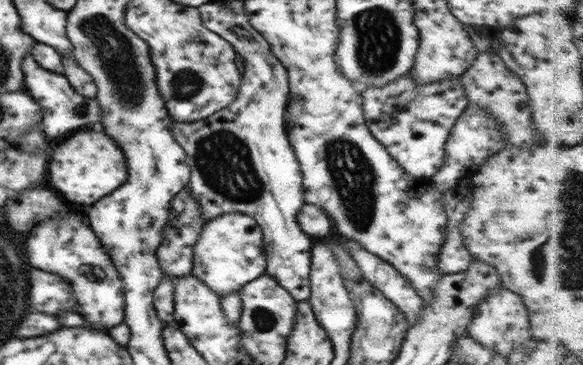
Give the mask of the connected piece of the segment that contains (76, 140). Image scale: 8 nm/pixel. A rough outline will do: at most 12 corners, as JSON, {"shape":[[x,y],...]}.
{"shape":[[80,129],[48,153],[50,181],[96,203],[128,177],[104,131]]}

